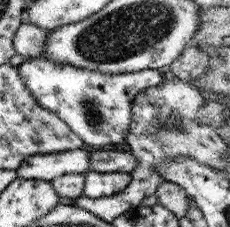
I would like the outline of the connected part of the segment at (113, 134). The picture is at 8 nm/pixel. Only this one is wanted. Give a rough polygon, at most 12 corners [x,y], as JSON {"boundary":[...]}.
{"boundary":[[23,58],[38,106],[84,144],[121,145],[159,69],[102,74]]}

